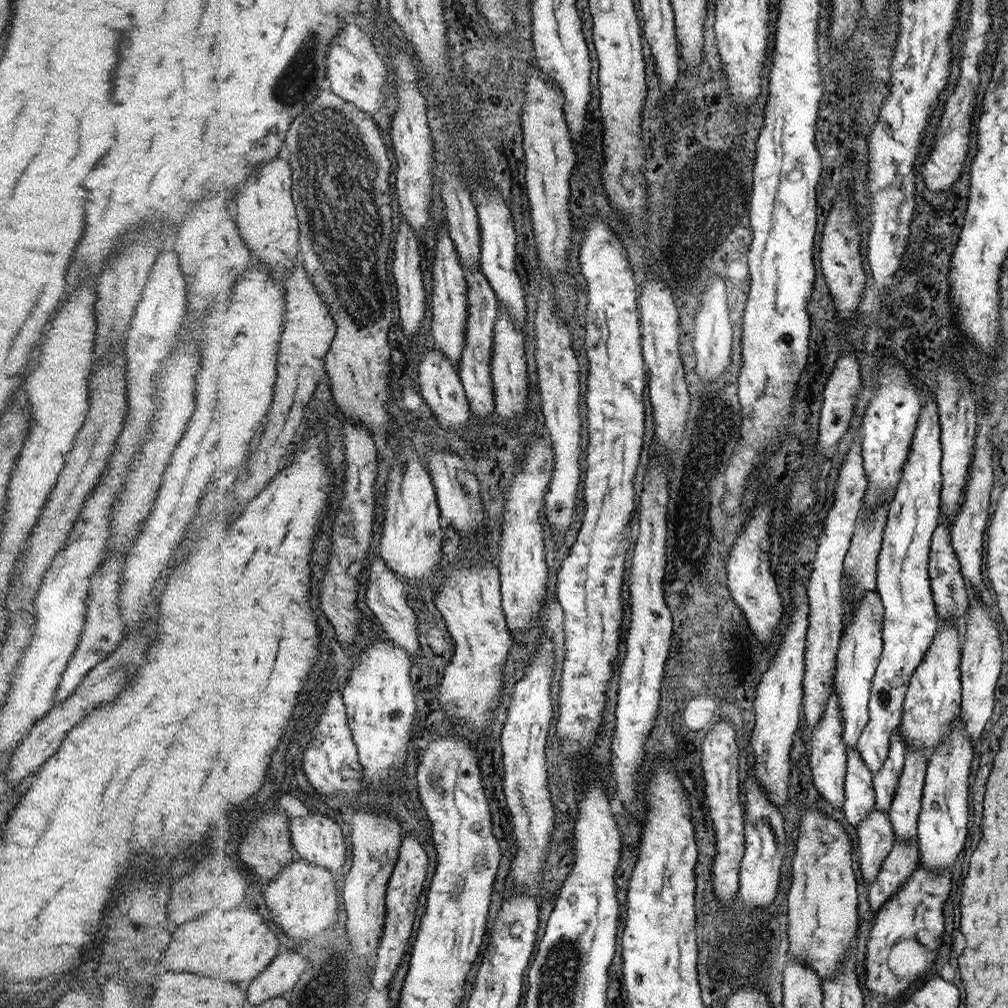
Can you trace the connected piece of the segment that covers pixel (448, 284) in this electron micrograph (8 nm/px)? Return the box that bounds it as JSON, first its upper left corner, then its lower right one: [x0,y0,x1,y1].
[432,222,469,368]

